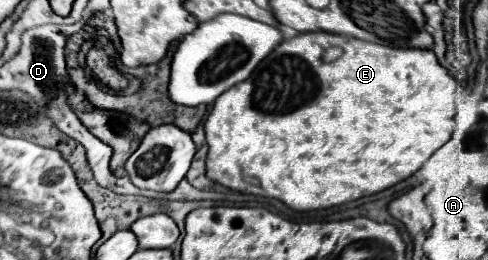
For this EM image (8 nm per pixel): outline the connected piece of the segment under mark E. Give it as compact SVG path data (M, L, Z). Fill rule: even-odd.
M306 32L298 34L296 38L288 38L282 44L278 44L256 68L256 72L240 82L238 86L232 86L224 94L220 94L204 122L206 142L210 146L208 158L206 158L206 176L226 188L264 196L264 198L276 198L290 206L292 210L320 210L338 206L344 202L358 200L362 196L370 196L376 192L382 192L404 178L412 176L440 146L444 146L452 138L454 130L454 90L456 80L450 76L450 72L440 66L436 60L436 54L432 50L418 50L418 48L388 48L382 44L372 44L364 40L356 40L342 34L330 34L330 32Z

